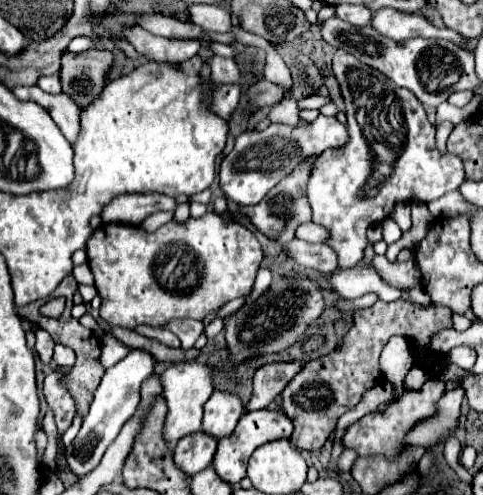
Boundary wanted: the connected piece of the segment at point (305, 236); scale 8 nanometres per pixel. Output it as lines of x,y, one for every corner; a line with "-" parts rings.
307,223
307,225
297,227
297,237
307,243
325,243
325,237
329,237
329,233
321,225

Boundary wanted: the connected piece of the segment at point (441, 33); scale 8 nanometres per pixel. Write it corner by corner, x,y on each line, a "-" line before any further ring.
395,9
375,11
373,19
371,19
371,27
377,33
381,33
383,37
389,37
397,43
405,41
405,39
413,39
413,37
449,39
457,45
461,45
465,41
465,37
461,37
453,29
437,29
423,15
409,15
409,13
401,13
401,11
395,11

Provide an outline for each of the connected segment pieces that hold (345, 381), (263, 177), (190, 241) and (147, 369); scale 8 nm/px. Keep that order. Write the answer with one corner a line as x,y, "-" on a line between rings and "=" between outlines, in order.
399,299
393,303
377,301
373,307
355,311
353,327
347,333
343,347
321,359
307,361
281,393
281,409
293,421
293,433
289,437
291,445
301,451
319,449
335,429
337,419
359,403
363,391
383,381
379,371
379,353
393,335
407,337
411,343
415,343
415,349
421,351
423,347
429,347
429,337
435,331
451,325
451,309
445,305
421,307
=
319,115
309,125
269,125
265,131
245,131
235,139
231,153
221,157
219,165
219,185
229,201
237,205
255,205
259,203
269,189
273,189
287,173
295,169
301,157
317,157
325,149
337,149
349,141
347,127
341,125
335,117
=
207,211
199,219
189,217
185,223
169,221
153,233
133,225
103,223
87,241
87,255
89,267
95,275
95,287
103,299
99,317
111,325
117,325
119,321
121,327
133,329
139,323
161,327
169,319
181,317
201,321
209,311
223,307
227,301
249,295
263,259
263,249
255,233
243,223
=
131,349
127,353
127,357
123,357
119,363
115,363
113,367
109,367
105,371
101,385
95,391
91,409
89,409
87,417
83,419
79,435
73,439
71,447
67,447
67,461
75,475
83,477
99,465
105,449
113,443
113,439
121,431
123,423
135,413
135,409
141,401
141,385
147,377
151,377
151,373
155,373
155,359
145,349

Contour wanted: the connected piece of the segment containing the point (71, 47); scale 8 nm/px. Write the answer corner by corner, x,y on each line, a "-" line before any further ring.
79,36
79,37
75,37
70,41
66,51
81,53
83,51
90,49
92,46
93,46
92,42
88,37

